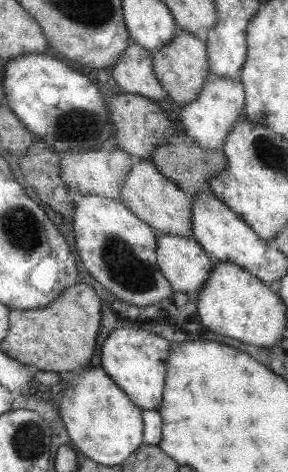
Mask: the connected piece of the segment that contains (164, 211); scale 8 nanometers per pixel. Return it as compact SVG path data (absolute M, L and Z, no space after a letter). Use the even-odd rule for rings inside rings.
M134 159L132 166L126 172L126 178L120 186L120 200L146 225L160 234L178 234L182 237L193 237L190 229L190 207L192 203L172 185L166 176L154 169L148 159Z

